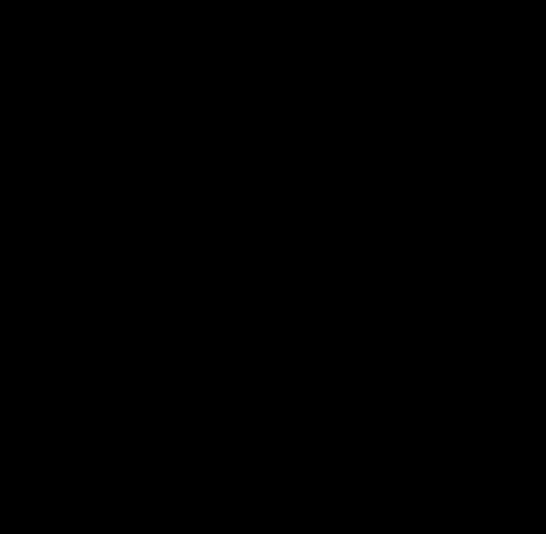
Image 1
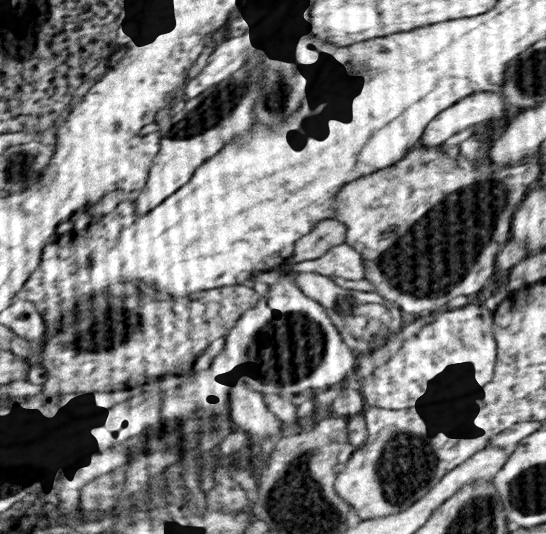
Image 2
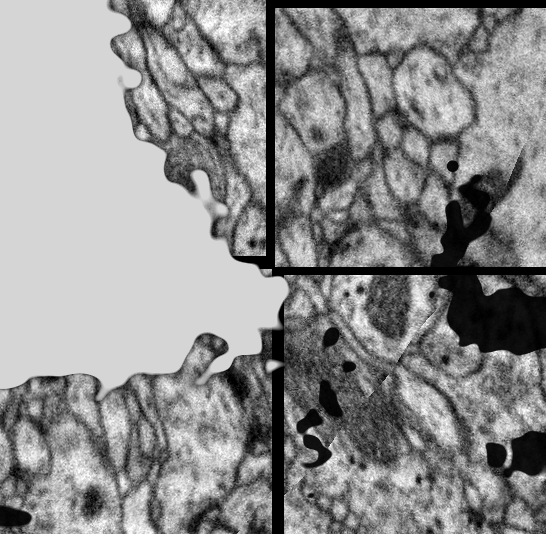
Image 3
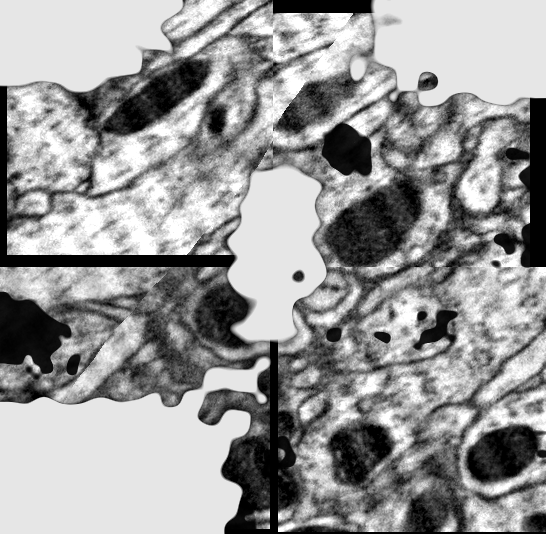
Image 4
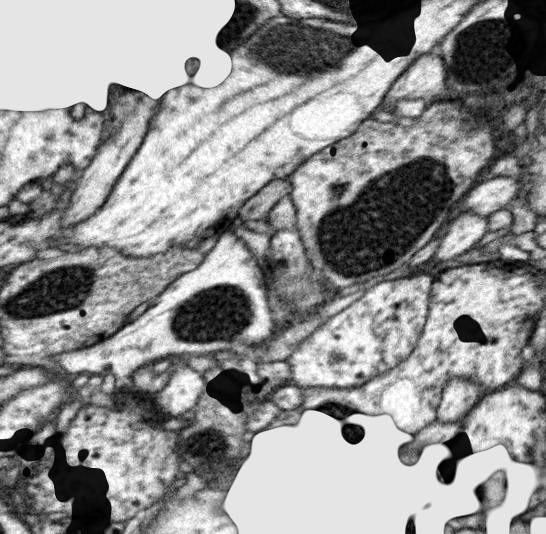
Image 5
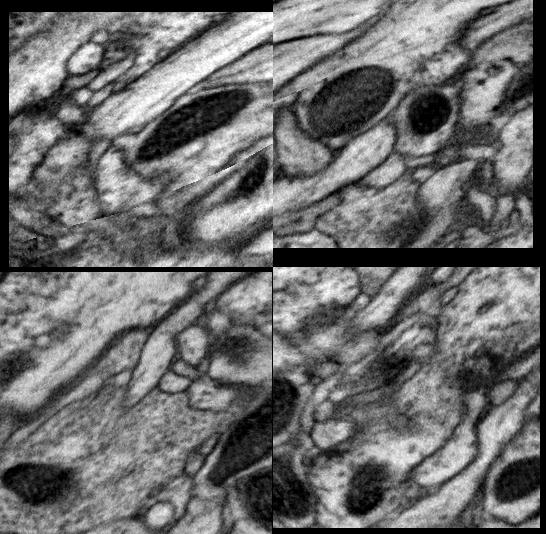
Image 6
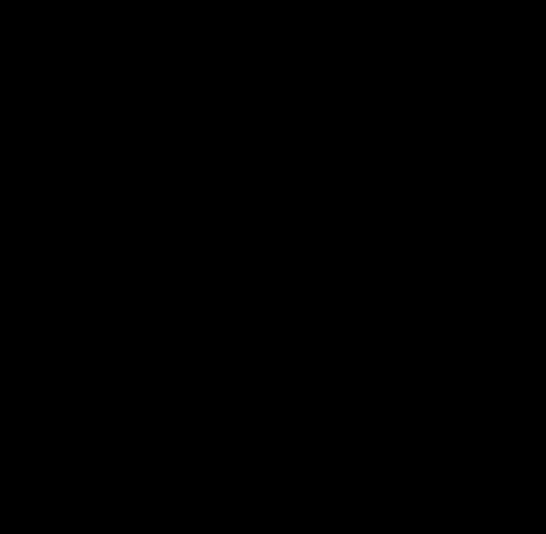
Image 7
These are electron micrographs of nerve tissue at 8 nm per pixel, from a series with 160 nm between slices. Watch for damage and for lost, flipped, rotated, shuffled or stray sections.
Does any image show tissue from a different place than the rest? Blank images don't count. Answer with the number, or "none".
3

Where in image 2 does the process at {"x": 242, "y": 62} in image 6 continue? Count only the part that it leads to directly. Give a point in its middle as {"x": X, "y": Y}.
{"x": 372, "y": 6}

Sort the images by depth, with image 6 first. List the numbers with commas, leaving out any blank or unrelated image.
6, 4, 2, 5

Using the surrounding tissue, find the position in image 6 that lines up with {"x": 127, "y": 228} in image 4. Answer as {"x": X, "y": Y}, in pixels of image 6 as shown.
{"x": 169, "y": 249}

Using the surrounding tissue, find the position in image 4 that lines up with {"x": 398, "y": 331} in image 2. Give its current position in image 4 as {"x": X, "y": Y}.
{"x": 350, "y": 296}

